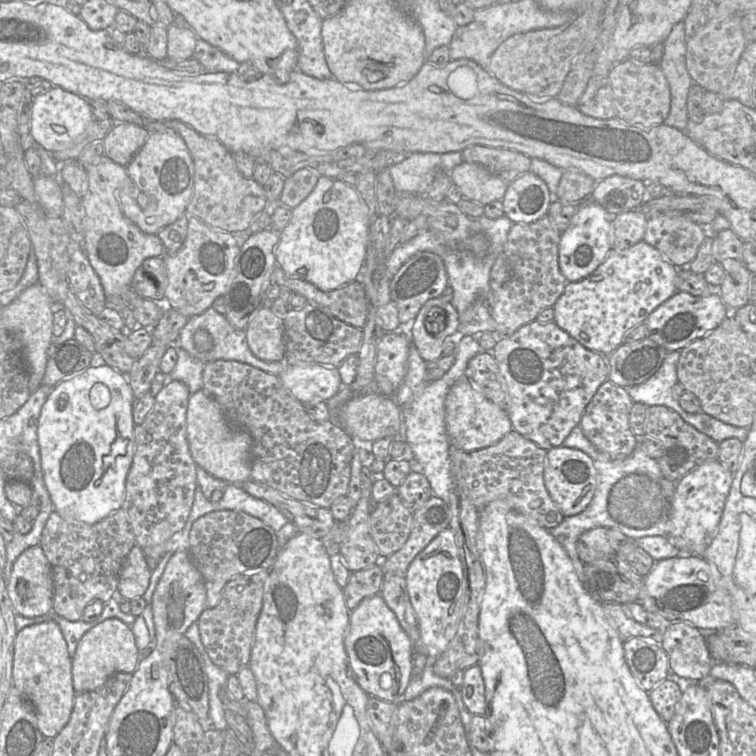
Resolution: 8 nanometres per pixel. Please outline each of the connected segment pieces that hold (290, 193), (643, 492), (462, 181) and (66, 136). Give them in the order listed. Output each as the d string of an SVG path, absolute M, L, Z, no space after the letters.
M301 168L285 178L278 204L289 208L296 207L314 189L319 175L308 168Z
M579 425L566 437L562 446L578 449L589 455L597 471L597 487L591 503L579 514L564 517L560 525L549 530L571 559L583 586L585 563L578 556L576 543L582 533L593 528L614 529L631 539L636 539L636 545L655 561L681 555L681 551L666 537L676 482L663 476L655 459L637 447L625 458L612 458L597 450L585 437Z
M463 161L449 174L454 185L460 190L463 199L477 202L483 206L501 201L508 183L487 169Z
M54 86L45 93L33 97L30 119L30 134L45 150L53 153L71 147L94 120L87 99Z

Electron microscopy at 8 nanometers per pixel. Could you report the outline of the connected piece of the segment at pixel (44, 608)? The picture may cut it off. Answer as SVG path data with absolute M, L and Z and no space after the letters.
M39 545L24 550L13 564L6 590L17 615L42 616L52 610L51 566Z

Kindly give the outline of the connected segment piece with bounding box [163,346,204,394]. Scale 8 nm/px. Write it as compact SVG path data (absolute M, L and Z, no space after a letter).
M177 346L177 354L175 367L169 374L165 374L163 384L167 385L171 380L179 380L187 386L190 394L202 389L204 363L180 346Z

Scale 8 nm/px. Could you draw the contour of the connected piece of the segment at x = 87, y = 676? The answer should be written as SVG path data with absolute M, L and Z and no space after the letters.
M108 618L88 630L78 642L72 657L72 681L76 694L101 687L116 673L133 674L139 663L139 650L131 627L119 618Z

